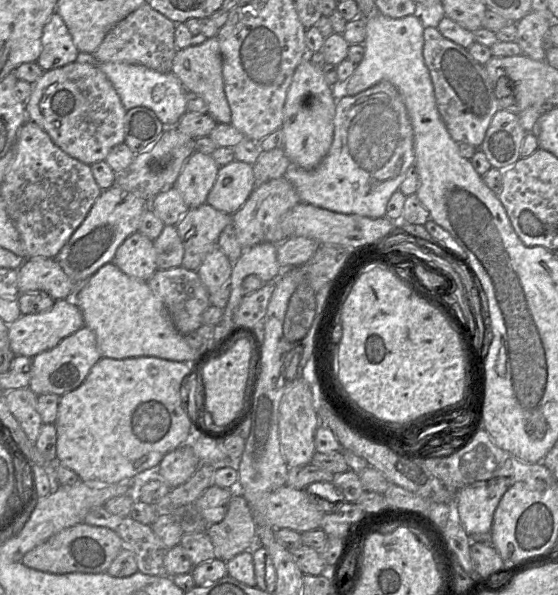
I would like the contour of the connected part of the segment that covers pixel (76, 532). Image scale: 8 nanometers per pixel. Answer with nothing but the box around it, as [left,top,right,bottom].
[21,523,123,574]

